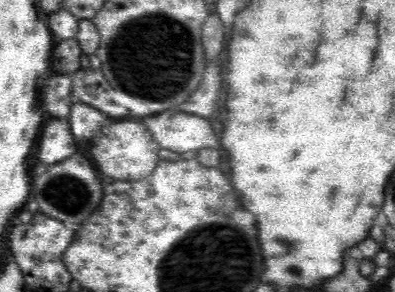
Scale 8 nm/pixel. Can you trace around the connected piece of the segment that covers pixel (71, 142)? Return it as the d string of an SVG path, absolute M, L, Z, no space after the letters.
M53 118L42 131L38 159L42 169L76 153L76 142L70 131L69 118Z

